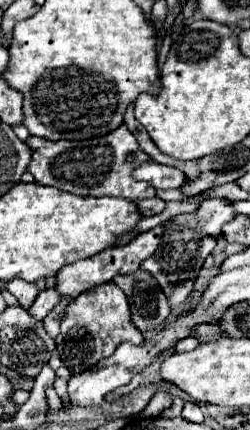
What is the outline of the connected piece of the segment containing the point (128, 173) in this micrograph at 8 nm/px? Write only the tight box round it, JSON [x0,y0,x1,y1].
[25,125,155,201]

